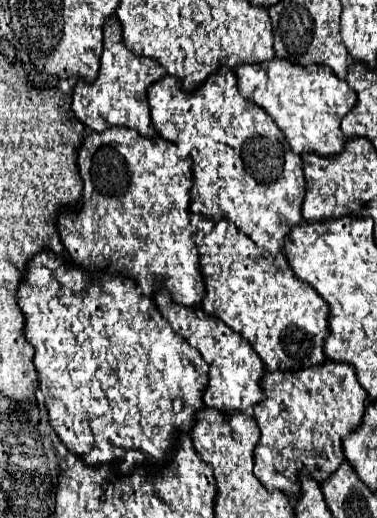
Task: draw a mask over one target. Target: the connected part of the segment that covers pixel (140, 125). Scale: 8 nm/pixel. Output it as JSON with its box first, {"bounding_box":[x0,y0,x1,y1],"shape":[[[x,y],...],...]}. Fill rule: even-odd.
{"bounding_box":[72,17,166,137],"shape":[[[116,17],[108,19],[104,25],[104,51],[100,59],[100,73],[94,83],[78,81],[74,87],[72,111],[74,115],[92,131],[102,133],[112,125],[128,127],[138,131],[144,137],[156,137],[154,125],[150,121],[150,105],[148,105],[148,87],[162,79],[166,71],[150,59],[136,57],[126,49],[122,41],[122,27]]]}

